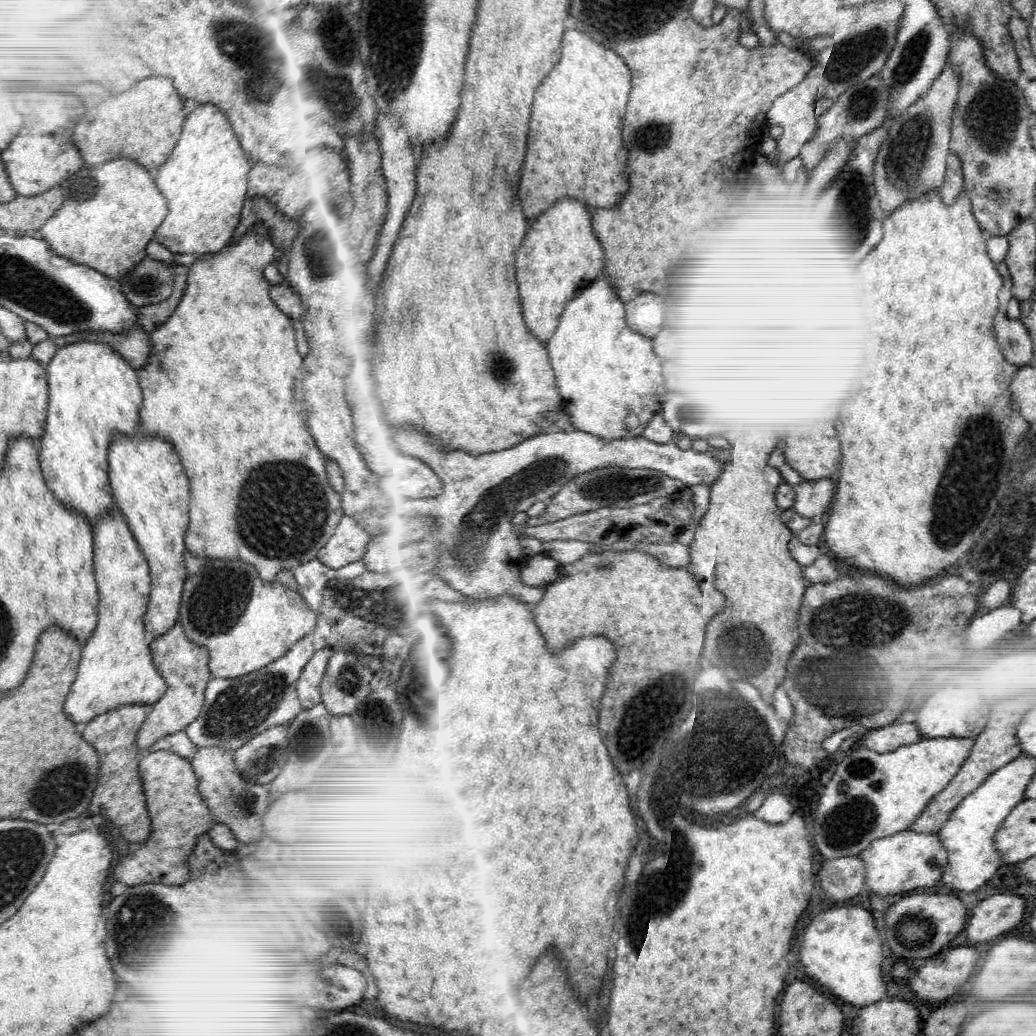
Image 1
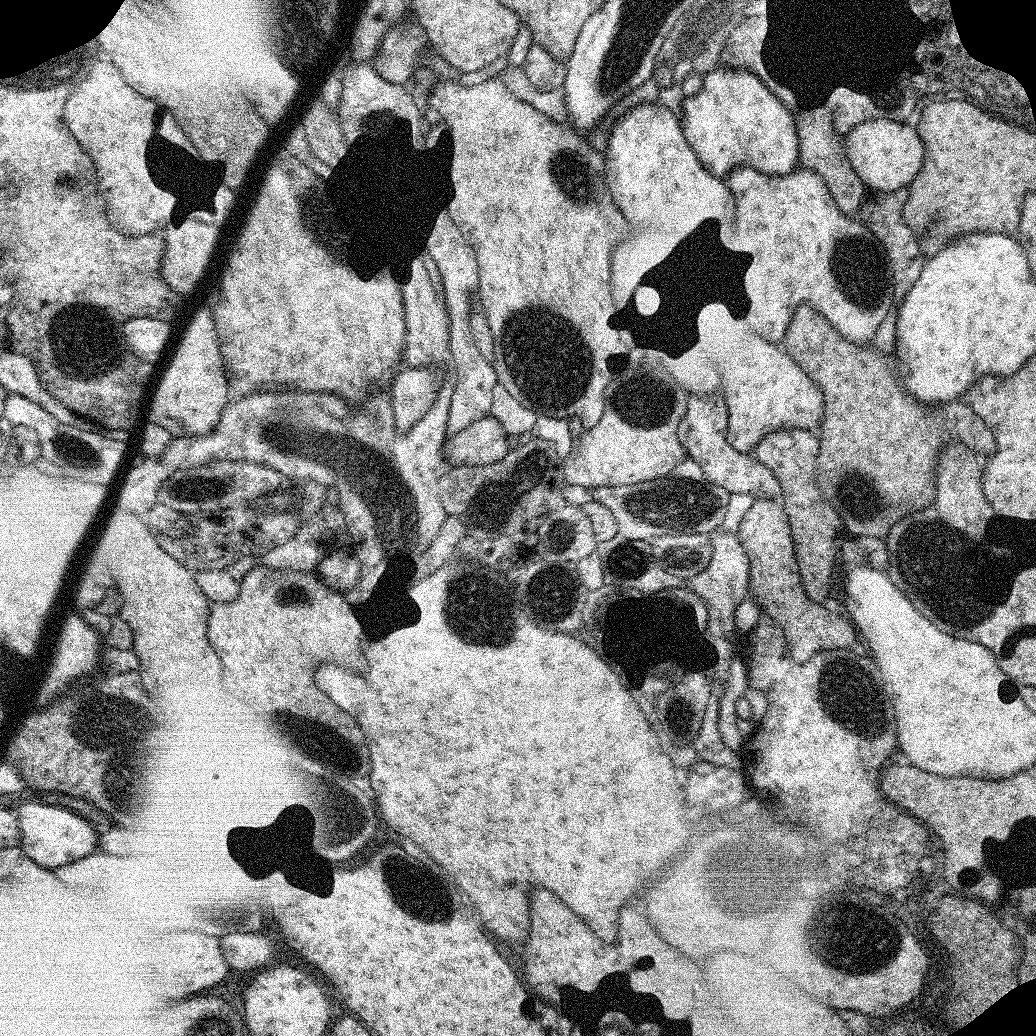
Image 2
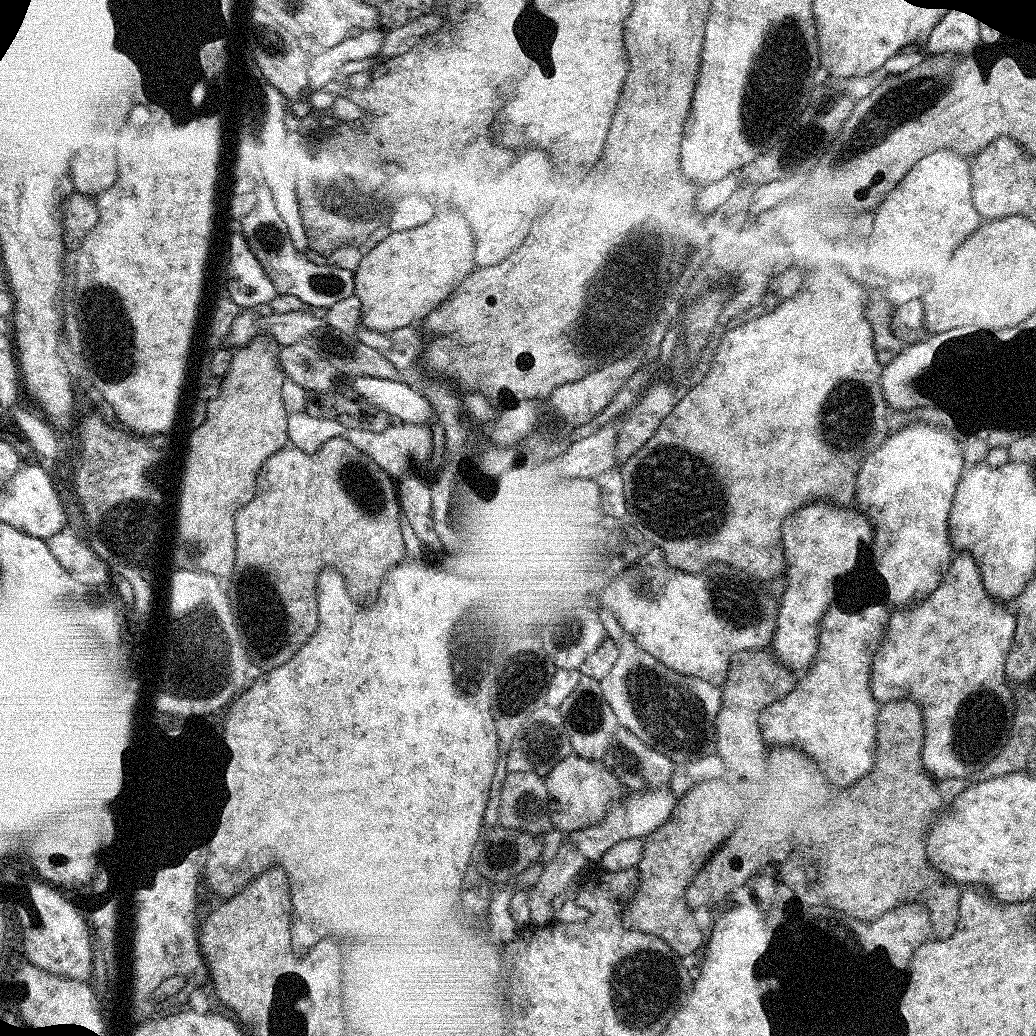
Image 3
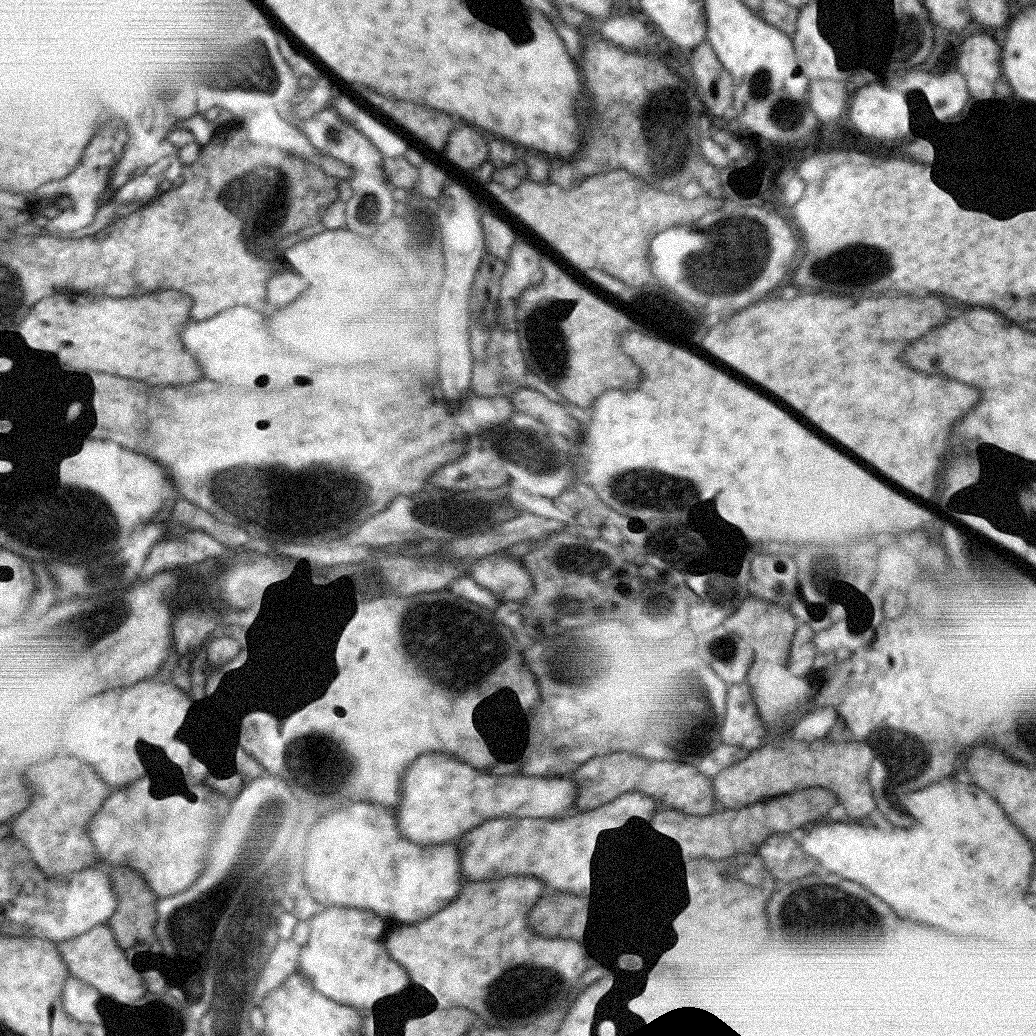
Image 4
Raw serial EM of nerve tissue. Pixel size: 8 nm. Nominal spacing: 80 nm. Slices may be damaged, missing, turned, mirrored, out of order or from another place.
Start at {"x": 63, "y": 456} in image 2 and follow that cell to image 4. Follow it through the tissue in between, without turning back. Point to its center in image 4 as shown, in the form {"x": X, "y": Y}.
{"x": 372, "y": 202}

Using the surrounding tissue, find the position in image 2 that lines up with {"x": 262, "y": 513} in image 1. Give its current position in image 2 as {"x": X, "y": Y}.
{"x": 563, "y": 348}

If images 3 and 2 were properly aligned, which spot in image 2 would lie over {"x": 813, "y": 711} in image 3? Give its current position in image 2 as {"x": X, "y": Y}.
{"x": 756, "y": 410}

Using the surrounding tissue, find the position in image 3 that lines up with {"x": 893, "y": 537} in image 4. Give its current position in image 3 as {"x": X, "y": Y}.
{"x": 455, "y": 913}

